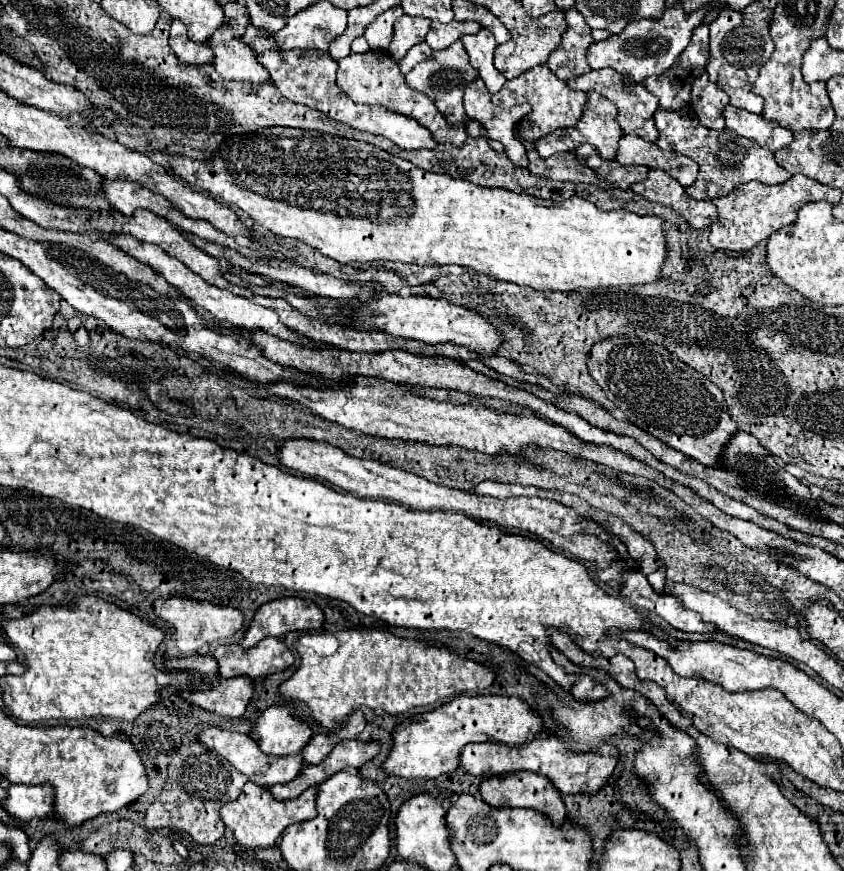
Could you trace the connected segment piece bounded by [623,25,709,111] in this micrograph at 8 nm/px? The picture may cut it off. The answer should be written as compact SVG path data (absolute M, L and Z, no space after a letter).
M699 25L699 27L693 29L691 43L685 47L685 51L681 53L681 57L677 59L677 65L673 65L667 73L657 75L657 77L647 77L641 83L633 81L629 75L623 75L623 83L625 83L627 91L633 91L633 87L643 85L649 93L653 93L659 99L659 109L665 109L665 111L683 109L683 107L689 105L689 95L691 95L693 79L697 77L697 71L699 71L699 75L705 73L707 61L709 61L709 25Z

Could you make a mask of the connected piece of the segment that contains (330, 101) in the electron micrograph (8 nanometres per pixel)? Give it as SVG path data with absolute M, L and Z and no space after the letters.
M301 49L279 51L279 53L265 51L257 59L269 71L271 81L281 91L281 95L285 95L293 103L313 107L313 109L329 115L331 119L341 121L345 125L351 125L355 129L369 131L373 135L381 135L381 137L393 141L395 145L399 145L401 149L435 149L439 145L433 139L431 131L421 127L411 117L391 113L383 107L375 107L375 105L357 105L357 103L353 103L345 93L339 91L339 87L335 83L337 61L325 51L301 51Z

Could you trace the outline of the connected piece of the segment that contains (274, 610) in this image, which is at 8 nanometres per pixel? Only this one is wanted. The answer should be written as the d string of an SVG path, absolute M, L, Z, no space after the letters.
M281 597L267 601L255 611L245 639L243 649L251 649L265 637L283 637L289 631L315 631L323 623L323 613L313 601L299 597Z

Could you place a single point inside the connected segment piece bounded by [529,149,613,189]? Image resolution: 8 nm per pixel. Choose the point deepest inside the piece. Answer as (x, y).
(566, 167)

